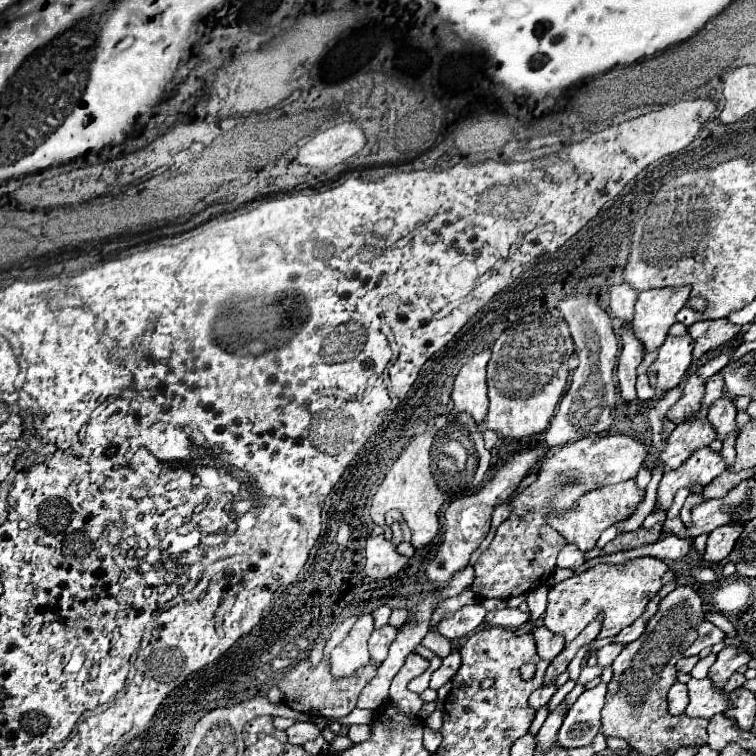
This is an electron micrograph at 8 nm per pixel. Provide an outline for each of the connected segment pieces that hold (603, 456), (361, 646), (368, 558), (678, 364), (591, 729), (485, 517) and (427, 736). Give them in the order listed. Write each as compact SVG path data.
M627 435L587 437L563 445L553 457L545 459L539 467L537 481L509 499L511 515L497 527L495 539L481 555L475 567L475 581L471 591L483 599L509 599L497 595L523 595L541 587L555 571L557 553L567 545L563 535L547 525L551 511L571 511L575 503L589 491L633 479L647 451L645 445Z
M363 615L357 619L357 623L351 627L349 635L339 643L331 653L331 673L339 677L353 675L359 667L365 667L369 659L367 651L367 639L373 633L373 617Z
M393 523L393 541L387 541L383 535L367 539L365 545L365 573L373 579L387 579L399 573L407 565L407 557L395 553L397 543L401 543L399 523Z
M689 335L667 337L665 343L659 347L659 355L655 363L647 371L651 379L651 387L661 391L679 387L681 377L691 365L691 351L693 351L693 339Z
M599 683L587 689L567 711L565 721L557 733L559 747L583 747L601 729L601 709L605 703L607 685Z
M537 447L537 449L523 449L521 453L515 453L499 471L497 475L487 481L477 493L467 495L467 497L459 497L455 501L451 501L451 505L445 511L445 533L443 533L443 543L435 555L435 559L431 561L431 565L427 567L427 577L431 583L435 585L449 585L453 581L453 575L463 571L469 565L469 557L471 553L481 545L481 541L487 537L489 533L489 525L491 525L491 513L495 511L497 505L501 505L503 501L507 501L519 487L521 479L527 475L529 467L533 463L537 463L547 449Z
M424 726L423 745L430 752L435 753L442 742L442 735Z

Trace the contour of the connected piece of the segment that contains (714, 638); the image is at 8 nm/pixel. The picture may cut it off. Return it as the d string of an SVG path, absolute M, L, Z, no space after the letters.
M701 623L701 625L697 627L697 631L699 631L699 637L697 637L697 641L683 653L685 657L697 655L701 649L713 647L715 643L721 643L721 641L725 639L725 633L719 631L719 627L715 627L715 625L711 625L711 623Z

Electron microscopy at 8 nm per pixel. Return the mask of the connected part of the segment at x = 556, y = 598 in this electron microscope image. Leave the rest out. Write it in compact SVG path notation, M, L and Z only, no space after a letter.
M639 557L621 567L615 565L595 565L585 573L579 573L571 579L565 579L549 589L547 611L543 623L549 631L563 635L565 645L571 643L597 615L605 615L599 639L615 637L621 629L631 625L637 617L643 615L647 603L661 591L663 575L669 571L667 563L657 557Z

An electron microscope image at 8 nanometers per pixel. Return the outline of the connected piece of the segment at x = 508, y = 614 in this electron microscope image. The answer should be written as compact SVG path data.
M503 609L503 611L493 611L485 615L485 621L489 625L497 627L507 627L507 629L517 629L529 619L529 613L521 613L519 609Z

